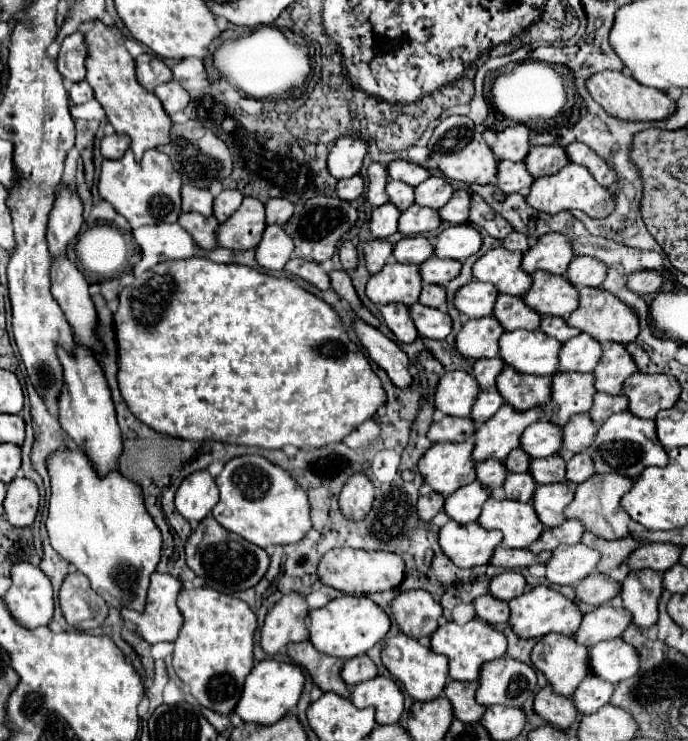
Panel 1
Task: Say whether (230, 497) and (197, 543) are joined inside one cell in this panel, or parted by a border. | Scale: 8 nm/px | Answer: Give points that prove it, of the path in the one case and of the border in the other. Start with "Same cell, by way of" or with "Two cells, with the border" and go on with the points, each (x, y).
Two cells, with the border (212, 514), (227, 531), (235, 532), (243, 537), (243, 539), (249, 541), (249, 543), (265, 548)

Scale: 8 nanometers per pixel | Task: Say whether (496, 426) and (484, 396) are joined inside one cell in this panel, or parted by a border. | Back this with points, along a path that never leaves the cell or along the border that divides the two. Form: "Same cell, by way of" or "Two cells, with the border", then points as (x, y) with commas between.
Two cells, with the border (478, 425), (494, 417), (497, 411), (506, 404)

